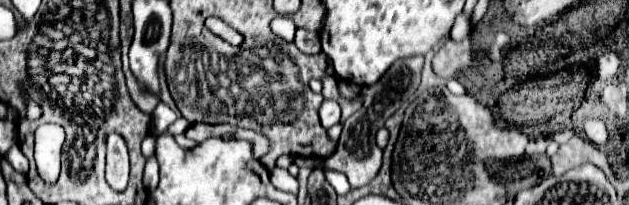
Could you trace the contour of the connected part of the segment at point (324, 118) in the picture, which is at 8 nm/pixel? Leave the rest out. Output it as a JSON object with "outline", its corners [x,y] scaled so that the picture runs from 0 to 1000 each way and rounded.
{"outline":[[[515,483],[506,551],[509,551],[509,590],[512,590],[515,629],[525,629],[528,610],[534,610],[541,590],[541,512],[531,483]]]}

